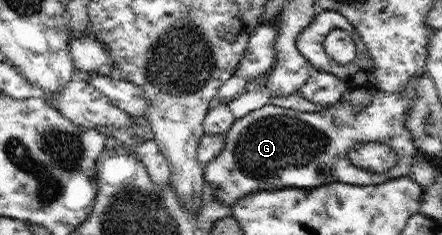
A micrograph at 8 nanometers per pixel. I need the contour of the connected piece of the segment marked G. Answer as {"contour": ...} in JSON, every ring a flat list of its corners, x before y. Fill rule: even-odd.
{"contour":[[426,70,415,74,401,94,389,94,384,90,373,87,373,100,357,111,347,100,343,103,337,102,335,105,325,108,323,112,297,112,297,110,287,110,279,108,271,103,263,106,260,110,253,110,247,116,235,120,231,129,227,131,223,150,216,158,213,158,204,167,204,177,208,190,212,196,216,196,220,202,233,207,238,198,243,198,248,194,258,190,279,190,287,186,297,189,311,189,323,184,332,182,345,182,351,185,378,185,393,180,394,178,409,177,413,158,419,156,419,150,413,141,413,135,407,128,407,117,413,104,417,102,416,86],[359,143,380,143,391,147,397,155,397,164,385,172,365,172,357,169,349,160,350,148]]}

